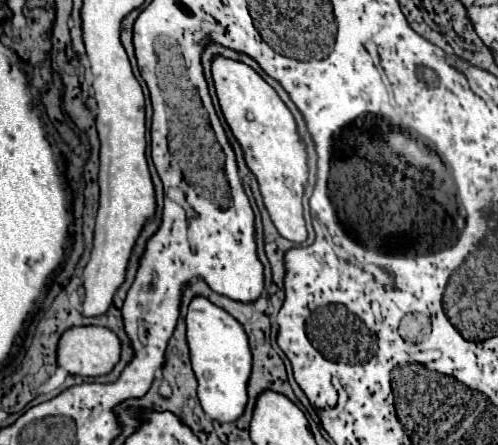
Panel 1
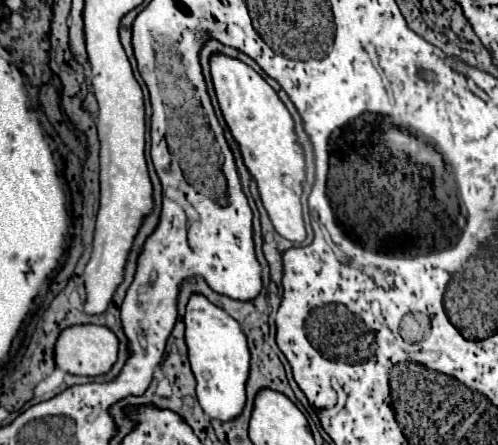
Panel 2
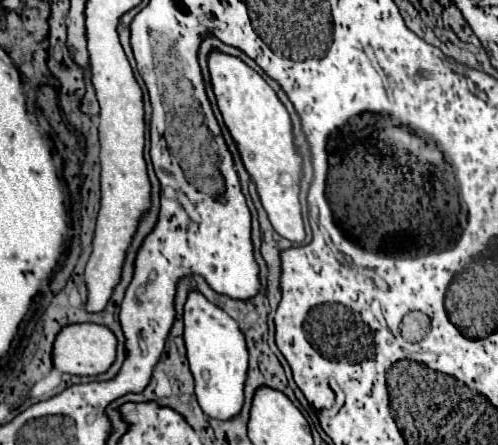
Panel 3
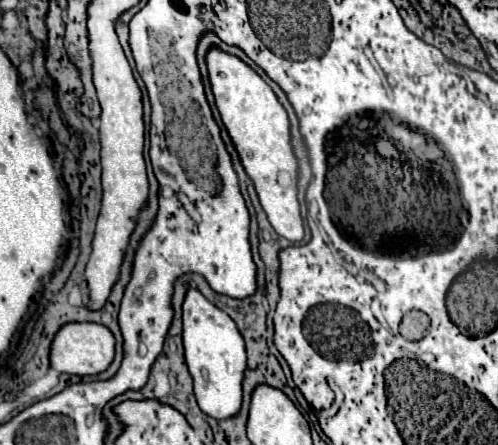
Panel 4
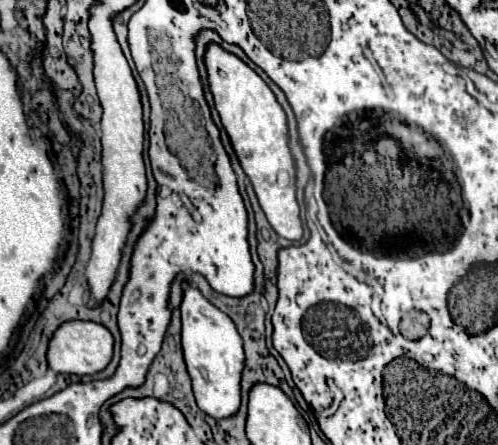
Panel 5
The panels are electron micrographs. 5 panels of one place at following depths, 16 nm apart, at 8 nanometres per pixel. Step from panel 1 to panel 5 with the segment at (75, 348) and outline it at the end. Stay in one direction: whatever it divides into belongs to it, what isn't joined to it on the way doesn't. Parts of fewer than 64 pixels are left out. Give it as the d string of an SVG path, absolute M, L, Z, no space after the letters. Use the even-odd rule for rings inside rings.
M68 320L58 326L58 330L48 342L48 352L46 352L48 368L60 374L78 374L78 376L94 374L106 368L106 364L110 362L112 344L114 338L102 324L86 322L86 320Z

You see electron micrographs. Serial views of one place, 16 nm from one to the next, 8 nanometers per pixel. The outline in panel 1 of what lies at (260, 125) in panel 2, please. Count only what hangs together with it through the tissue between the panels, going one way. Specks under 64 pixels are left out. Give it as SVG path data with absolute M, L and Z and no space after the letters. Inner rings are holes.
M224 56L212 58L212 80L220 110L244 152L246 166L256 176L264 206L276 230L290 242L306 240L302 192L308 178L306 150L296 132L296 122L276 90L250 66Z

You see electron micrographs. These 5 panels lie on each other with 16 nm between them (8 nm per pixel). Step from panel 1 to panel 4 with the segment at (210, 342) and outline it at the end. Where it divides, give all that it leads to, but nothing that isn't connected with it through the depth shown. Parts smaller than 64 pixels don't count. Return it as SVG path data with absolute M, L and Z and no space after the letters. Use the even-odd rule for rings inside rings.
M186 288L182 304L182 344L188 372L194 380L194 396L200 410L212 418L234 416L242 404L242 376L246 368L244 340L234 320L208 302L200 290Z

